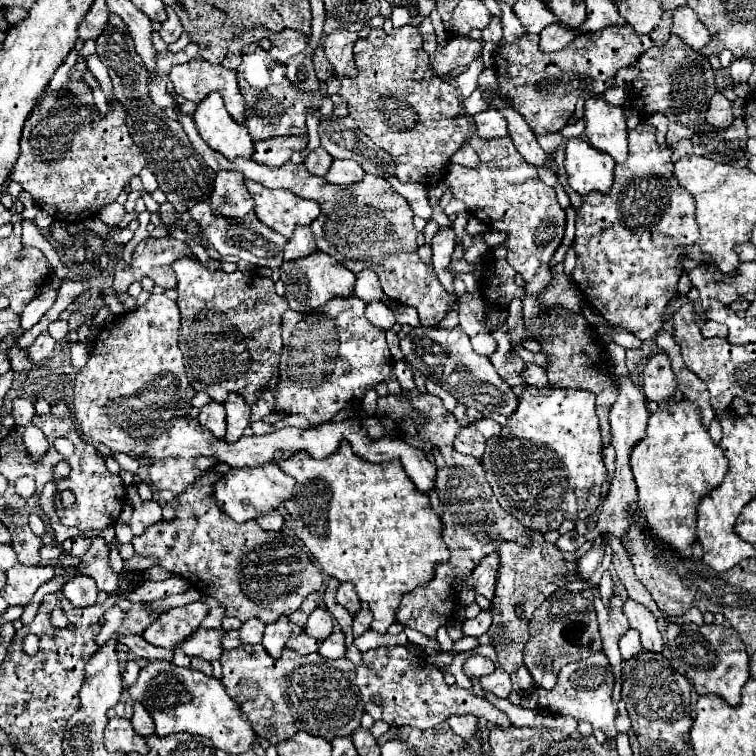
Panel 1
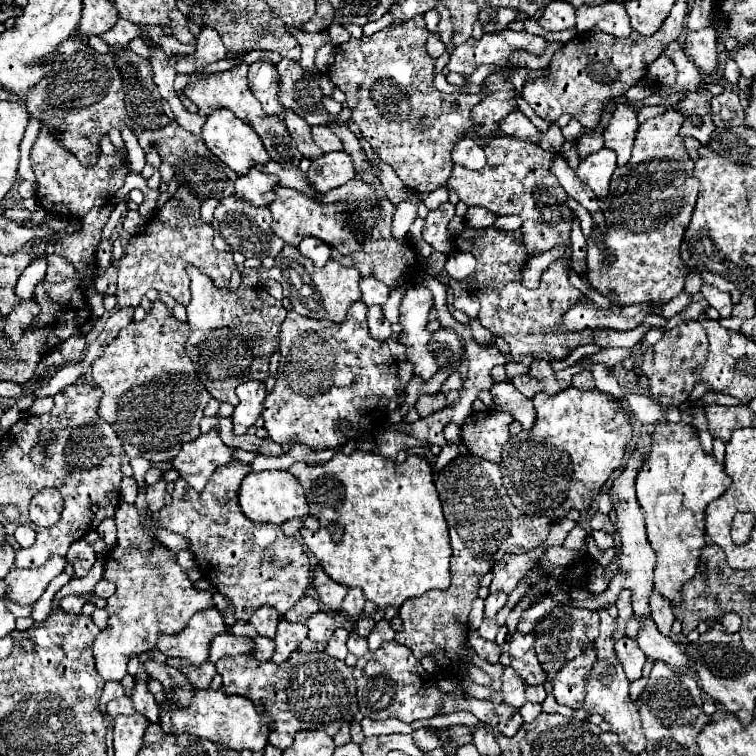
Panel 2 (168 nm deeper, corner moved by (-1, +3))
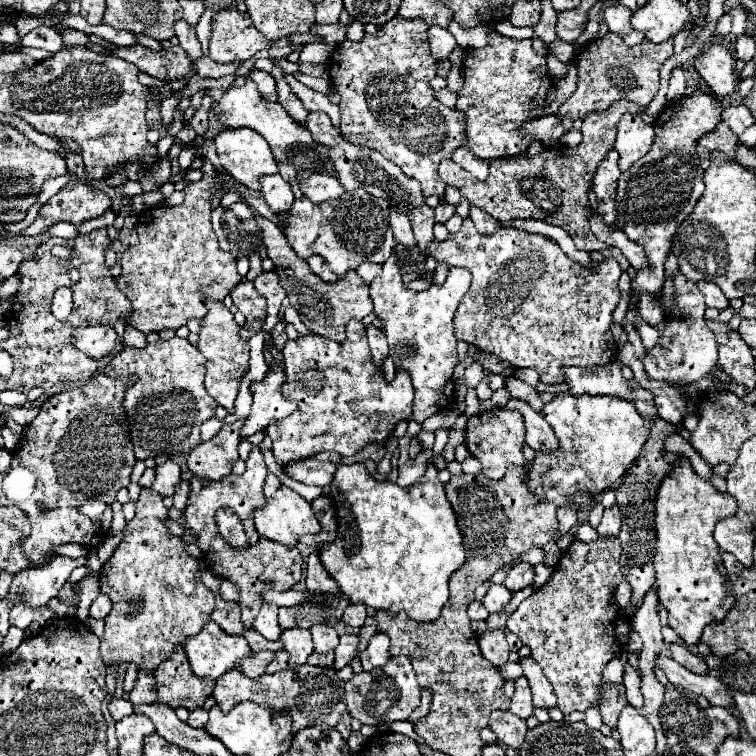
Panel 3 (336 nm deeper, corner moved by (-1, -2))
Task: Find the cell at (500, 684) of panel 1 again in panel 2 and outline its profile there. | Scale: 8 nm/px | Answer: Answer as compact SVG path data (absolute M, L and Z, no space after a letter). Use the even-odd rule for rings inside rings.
M505 667L505 673L501 677L503 685L501 685L501 691L503 691L503 701L509 703L511 707L519 709L525 705L525 683L523 679L519 679L519 675L515 675L515 669L513 667Z

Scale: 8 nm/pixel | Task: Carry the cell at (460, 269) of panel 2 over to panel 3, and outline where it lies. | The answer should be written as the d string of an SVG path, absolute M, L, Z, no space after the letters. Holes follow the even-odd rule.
M395 249L383 264L383 274L369 284L369 296L373 300L375 314L383 322L383 332L389 340L389 354L395 360L395 366L407 370L413 380L413 420L417 422L423 422L425 418L455 404L455 386L451 376L459 358L457 338L453 334L453 314L469 284L471 272L467 268L451 268L443 286L431 284L431 288L425 292L413 292L401 282L399 257Z

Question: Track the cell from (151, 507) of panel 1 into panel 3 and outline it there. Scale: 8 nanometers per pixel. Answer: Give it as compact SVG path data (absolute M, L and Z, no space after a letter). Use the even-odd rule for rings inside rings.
M167 460L165 464L157 466L155 470L157 470L157 476L155 476L155 482L153 482L151 490L157 492L163 498L165 496L173 496L175 484L181 480L181 468L179 468L179 464Z

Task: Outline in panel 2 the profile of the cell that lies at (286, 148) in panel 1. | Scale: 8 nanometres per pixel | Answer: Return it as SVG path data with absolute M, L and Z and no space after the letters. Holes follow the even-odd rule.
M313 125L313 127L311 127L311 133L313 133L315 143L317 143L323 151L343 151L341 139L339 139L327 125Z

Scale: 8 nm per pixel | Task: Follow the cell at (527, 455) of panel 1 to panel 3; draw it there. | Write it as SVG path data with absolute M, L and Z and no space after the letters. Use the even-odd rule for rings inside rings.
M559 394L549 404L543 404L541 412L557 436L559 448L553 452L537 452L533 462L525 462L527 476L523 478L523 482L535 496L535 502L551 502L557 508L567 504L587 508L599 492L609 488L617 478L625 474L625 470L643 450L649 436L647 422L639 416L635 406L615 396L581 396L579 400L573 400L573 396Z

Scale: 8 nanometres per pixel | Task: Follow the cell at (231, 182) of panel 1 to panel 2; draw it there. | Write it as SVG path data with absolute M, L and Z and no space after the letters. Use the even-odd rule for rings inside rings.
M253 167L249 175L243 175L235 181L235 195L251 201L253 205L267 207L271 201L277 199L275 187L279 187L279 179L275 179L275 175L267 175Z

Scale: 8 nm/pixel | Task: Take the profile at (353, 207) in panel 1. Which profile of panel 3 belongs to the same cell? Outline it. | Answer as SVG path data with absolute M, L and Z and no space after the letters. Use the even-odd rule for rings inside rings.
M365 262L365 264L361 264L357 268L357 274L363 278L365 284L371 284L371 280L375 280L379 276L379 272L381 272L381 264L369 264L369 262Z

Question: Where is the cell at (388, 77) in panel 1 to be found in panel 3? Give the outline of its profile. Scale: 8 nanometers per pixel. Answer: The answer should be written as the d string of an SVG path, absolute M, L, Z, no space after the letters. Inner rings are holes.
M395 16L377 34L365 34L361 42L343 40L329 58L329 78L333 88L341 96L341 134L357 146L367 146L381 152L387 160L395 162L405 176L415 178L421 184L423 196L443 198L445 184L437 174L441 160L451 158L453 150L465 140L465 114L457 108L443 106L431 88L431 80L437 76L437 60L433 58L427 42L427 22L413 18L403 20Z

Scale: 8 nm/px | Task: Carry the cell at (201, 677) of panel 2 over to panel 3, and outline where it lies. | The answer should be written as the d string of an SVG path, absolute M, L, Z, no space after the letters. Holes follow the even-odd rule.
M179 658L179 660L171 660L171 666L167 668L167 672L163 672L163 664L159 664L159 668L153 672L155 682L157 682L157 694L159 700L169 704L171 708L183 706L187 710L203 706L205 700L211 696L215 680L213 678L197 678L187 660Z

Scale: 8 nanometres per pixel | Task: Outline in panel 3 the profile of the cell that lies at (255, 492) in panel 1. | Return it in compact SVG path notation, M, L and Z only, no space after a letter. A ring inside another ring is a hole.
M279 486L275 496L253 512L253 520L261 536L287 546L295 546L299 536L321 528L311 504L287 486Z

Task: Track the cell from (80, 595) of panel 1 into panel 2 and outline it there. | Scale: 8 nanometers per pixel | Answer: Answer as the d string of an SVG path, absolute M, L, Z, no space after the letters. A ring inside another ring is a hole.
M79 539L79 541L75 541L71 547L69 547L69 551L67 551L67 561L75 567L75 577L83 577L83 575L87 575L87 571L93 567L93 563L95 563L95 551L93 551L93 547L85 541L85 539Z

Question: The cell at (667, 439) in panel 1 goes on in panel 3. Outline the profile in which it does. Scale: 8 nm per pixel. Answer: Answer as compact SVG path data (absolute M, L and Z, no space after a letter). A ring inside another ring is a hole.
M681 456L677 462L671 464L671 472L661 480L657 494L655 494L655 534L657 534L657 550L653 556L655 562L655 582L657 582L657 592L659 592L659 602L667 608L669 612L669 626L687 642L687 644L697 644L701 638L703 628L711 620L725 618L725 612L733 606L733 594L725 584L725 574L721 570L721 556L719 556L719 546L713 538L713 528L717 520L727 518L735 514L737 502L733 500L731 494L719 492L711 480L701 478L693 466L691 460Z

